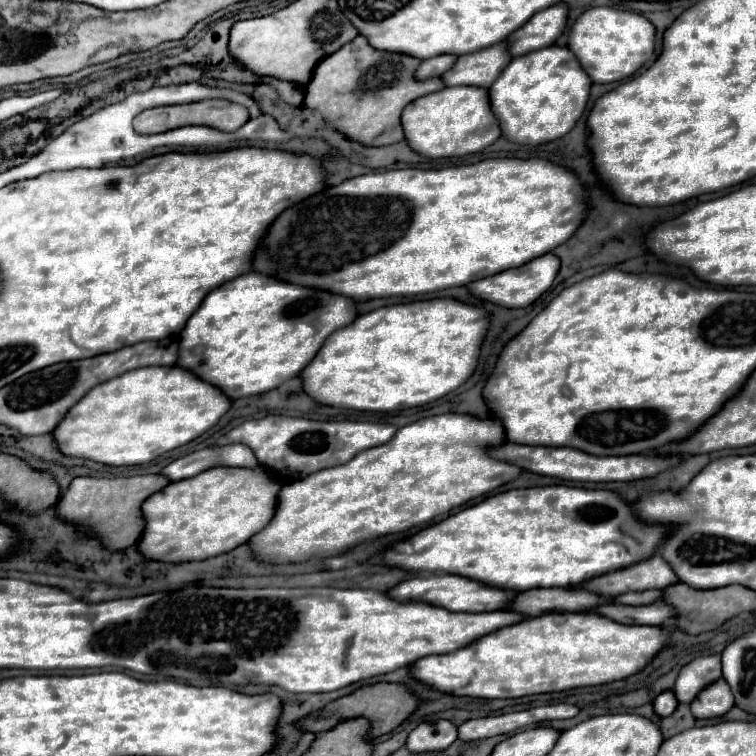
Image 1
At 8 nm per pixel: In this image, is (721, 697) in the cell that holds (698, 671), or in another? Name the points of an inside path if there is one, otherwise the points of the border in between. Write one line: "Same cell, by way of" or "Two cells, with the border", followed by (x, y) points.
Two cells, with the border (689, 704), (704, 687), (722, 678)

